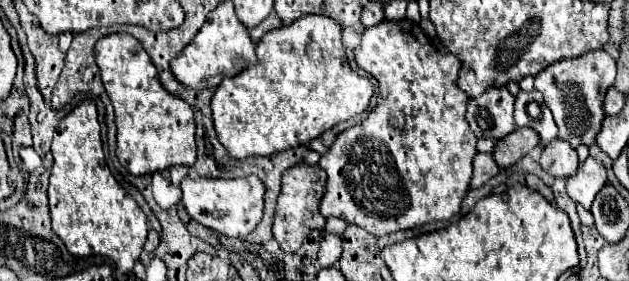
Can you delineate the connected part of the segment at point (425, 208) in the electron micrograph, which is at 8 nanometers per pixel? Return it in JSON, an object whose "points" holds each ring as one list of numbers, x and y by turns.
{"points":[[409,19,381,21,379,25,365,29,361,35,361,47,355,51,355,61,379,81,379,97,369,117,339,133,329,151,321,155,319,165,327,173,325,195,319,207,321,215,341,217,375,237,399,229,415,229,431,221,451,219,459,211,469,189,473,157,477,153,477,137,471,133,465,119,469,99,455,85,461,61,451,53,435,49,423,29]]}

